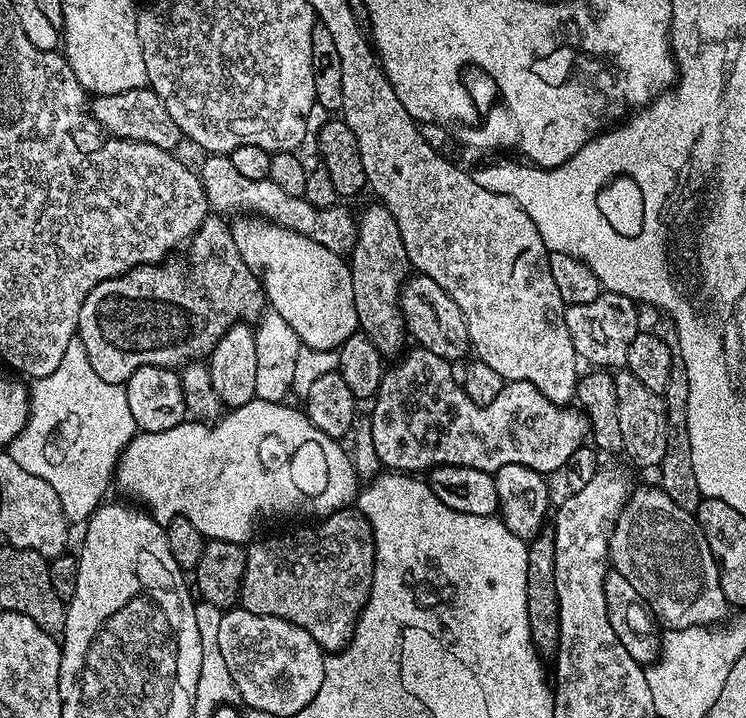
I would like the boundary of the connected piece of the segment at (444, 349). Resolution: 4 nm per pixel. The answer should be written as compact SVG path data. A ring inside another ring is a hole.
M419 274L409 275L404 281L404 288L400 292L400 309L404 315L404 326L409 337L412 336L417 345L430 354L438 354L443 360L460 360L463 352L469 351L468 331L466 330L466 318L462 310L458 310L458 302L434 282L434 278Z

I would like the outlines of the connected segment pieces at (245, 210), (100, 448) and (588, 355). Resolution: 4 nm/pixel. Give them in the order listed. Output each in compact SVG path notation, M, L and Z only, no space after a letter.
M208 154L198 167L198 175L204 192L208 196L208 206L213 213L251 214L256 218L263 218L273 224L280 224L284 228L294 230L298 234L310 237L314 242L326 246L326 250L341 254L351 253L356 244L356 230L358 220L351 216L342 206L333 208L319 208L311 205L303 196L286 194L282 186L273 180L255 180L246 178L234 170L234 162L228 154Z
M73 338L70 342L70 346L66 346L66 354L62 354L62 362L58 362L58 370L54 370L54 374L46 374L45 376L39 377L33 384L36 385L31 385L30 388L28 421L26 422L26 426L17 434L10 445L14 462L18 462L18 466L22 466L22 470L30 468L30 474L34 474L34 478L42 478L44 484L49 486L60 486L56 484L64 484L64 488L62 487L63 495L65 497L72 496L73 506L81 512L81 517L87 518L96 511L98 505L105 499L104 491L107 490L108 484L110 488L110 485L113 483L116 464L120 461L120 453L123 452L124 447L129 444L132 437L135 436L138 431L134 422L134 414L130 414L130 405L126 402L126 390L121 385L102 382L102 378L98 378L98 374L94 374L94 366L90 366L90 358L78 338Z
M601 291L594 302L569 304L564 309L566 330L574 342L574 350L581 361L589 360L589 365L600 370L620 370L627 365L628 347L641 331L640 316L636 313L637 301L619 296L613 292Z

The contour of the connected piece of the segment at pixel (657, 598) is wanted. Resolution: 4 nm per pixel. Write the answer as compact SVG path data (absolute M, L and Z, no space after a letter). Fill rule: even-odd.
M637 487L633 491L628 497L628 503L620 509L611 525L608 553L611 567L634 585L634 590L642 594L642 598L652 609L655 619L659 623L661 620L668 624L664 626L669 629L689 628L695 624L716 626L729 615L727 612L730 612L730 605L726 594L722 594L720 567L710 550L710 542L705 538L695 515L682 510L682 506L678 506L678 502L674 502L674 498L670 498L670 494L666 494L663 488Z

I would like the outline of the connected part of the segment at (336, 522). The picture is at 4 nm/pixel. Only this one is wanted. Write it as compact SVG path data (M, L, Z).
M356 510L335 512L333 516L323 517L317 524L320 524L317 528L304 528L301 532L288 532L280 537L268 536L265 540L257 539L247 545L248 561L238 604L250 614L280 616L294 626L302 626L302 630L306 630L325 653L335 654L347 646L368 595L372 593L376 543L368 519Z

